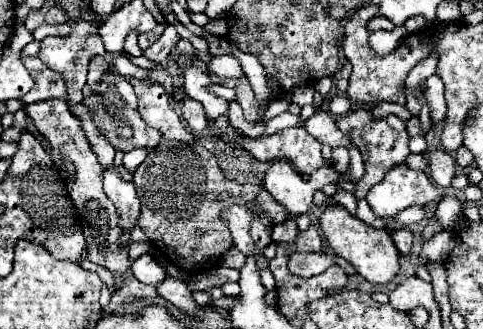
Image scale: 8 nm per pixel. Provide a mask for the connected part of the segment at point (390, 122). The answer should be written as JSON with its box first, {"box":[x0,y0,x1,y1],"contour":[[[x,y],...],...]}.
{"box":[335,108,411,200],"contour":[[[359,108],[359,110],[351,110],[351,112],[345,114],[345,116],[339,116],[339,118],[335,120],[335,124],[341,128],[341,132],[345,132],[345,134],[351,136],[351,140],[359,146],[361,154],[365,156],[365,176],[357,182],[357,192],[353,194],[355,200],[365,198],[365,194],[367,194],[367,190],[369,190],[371,186],[375,186],[377,182],[381,182],[383,176],[385,176],[391,168],[401,166],[401,164],[407,160],[407,156],[411,154],[411,150],[409,150],[409,146],[407,146],[409,134],[407,134],[407,130],[405,130],[405,122],[403,122],[401,118],[397,118],[397,116],[385,116],[385,118],[381,118],[381,120],[375,120],[369,110]]]}

